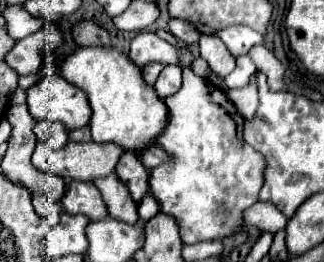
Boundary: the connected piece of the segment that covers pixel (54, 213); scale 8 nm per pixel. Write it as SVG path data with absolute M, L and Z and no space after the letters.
M33 197L33 207L37 209L37 213L45 219L45 223L49 227L57 223L57 217L59 217L59 211L61 211L59 203L49 201L49 197Z

